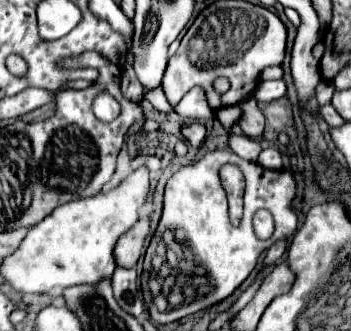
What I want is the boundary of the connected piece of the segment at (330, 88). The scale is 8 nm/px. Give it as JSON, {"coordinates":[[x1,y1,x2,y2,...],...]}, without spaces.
{"coordinates":[[321,80,321,82,319,82,319,88,317,88,317,94,315,94,315,98,317,98,319,106,327,106,327,104,331,102,331,96,333,96,333,92,335,92,335,86,333,86,333,82]]}

